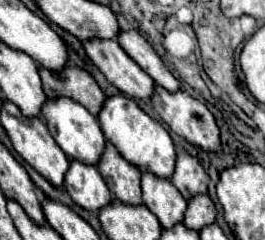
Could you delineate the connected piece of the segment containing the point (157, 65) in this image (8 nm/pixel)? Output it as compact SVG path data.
M121 31L117 37L119 45L125 49L125 53L157 83L163 85L169 93L181 91L179 81L169 73L165 63L159 59L159 55L153 51L153 47L137 33L137 31Z

